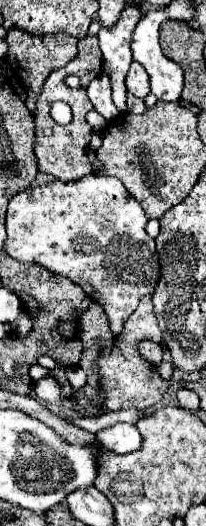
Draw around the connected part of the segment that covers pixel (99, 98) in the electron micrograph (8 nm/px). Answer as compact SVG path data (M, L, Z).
M100 75L96 77L90 85L88 85L88 99L92 101L94 109L106 119L112 121L116 119L120 113L112 103L112 85L110 85L110 77L108 75Z

